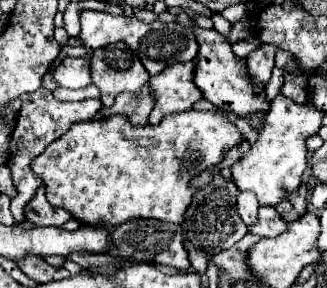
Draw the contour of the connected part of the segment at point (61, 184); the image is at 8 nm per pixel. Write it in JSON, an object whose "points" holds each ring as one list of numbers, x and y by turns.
{"points":[[184,111,184,113,178,113,178,115,166,115,166,119,160,123,160,125,144,125,144,127,132,127,122,115,114,115,110,119,102,119,102,121,82,121,82,123,74,123,70,127,70,131,66,135,62,135,60,139,56,139,52,145,46,147,46,151,36,157,32,161,32,171,44,181,44,187,46,187,46,197,50,201,52,207,62,207,66,209,74,219,78,219,82,225,94,225,94,227,102,227,104,223,108,225,122,225,126,221,132,221,132,219,158,219,158,221,168,221,168,223,176,223,180,225,184,221,184,213,186,213,186,207,190,205,192,201,192,191,188,187,188,181,202,169,210,167,210,165,216,165,222,161,222,153,228,149,228,147,234,147,238,141,242,139,242,133,230,123,226,121,220,113,214,113,214,111]]}

